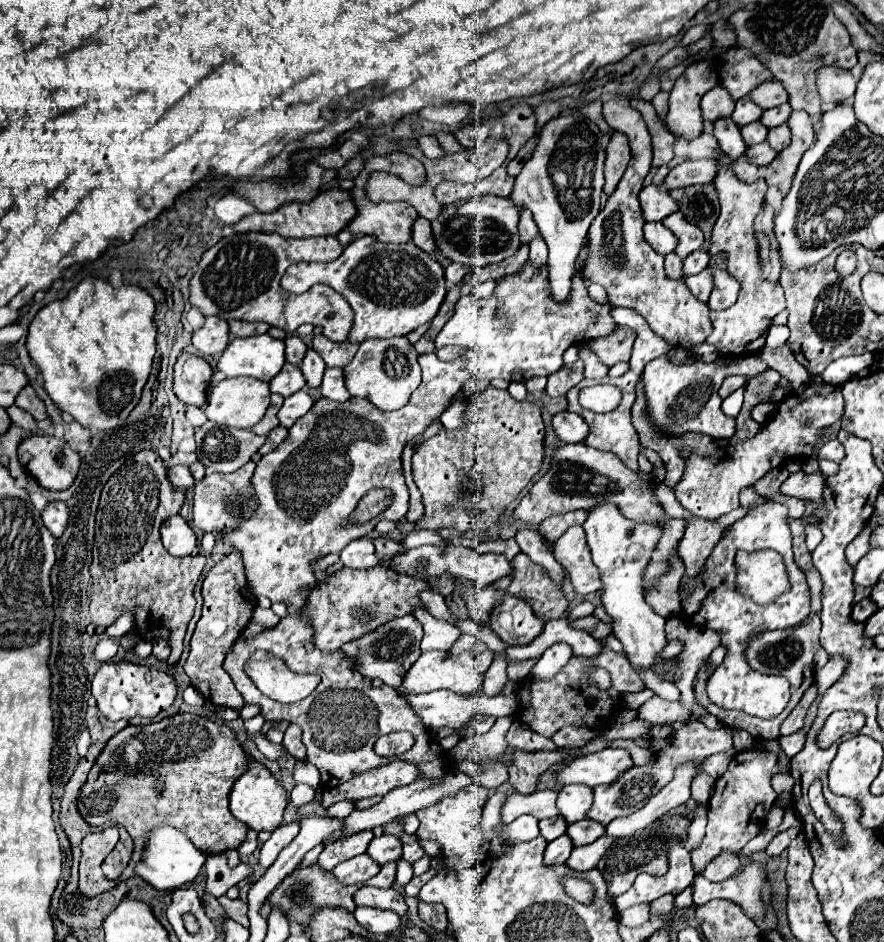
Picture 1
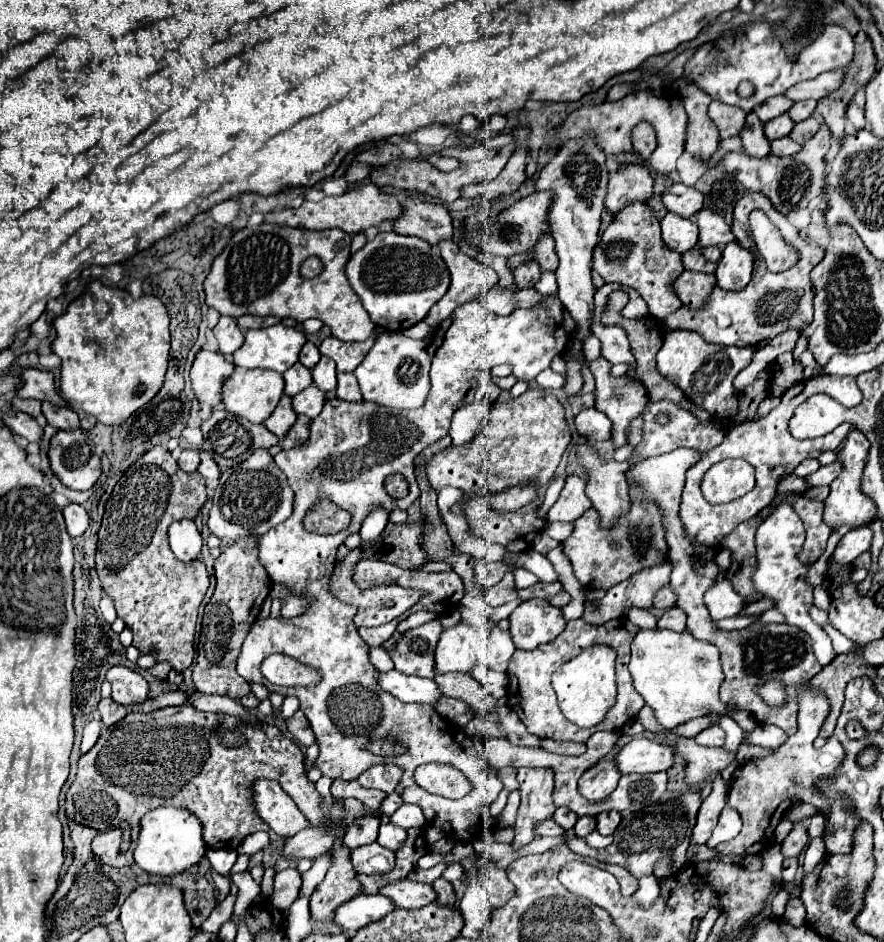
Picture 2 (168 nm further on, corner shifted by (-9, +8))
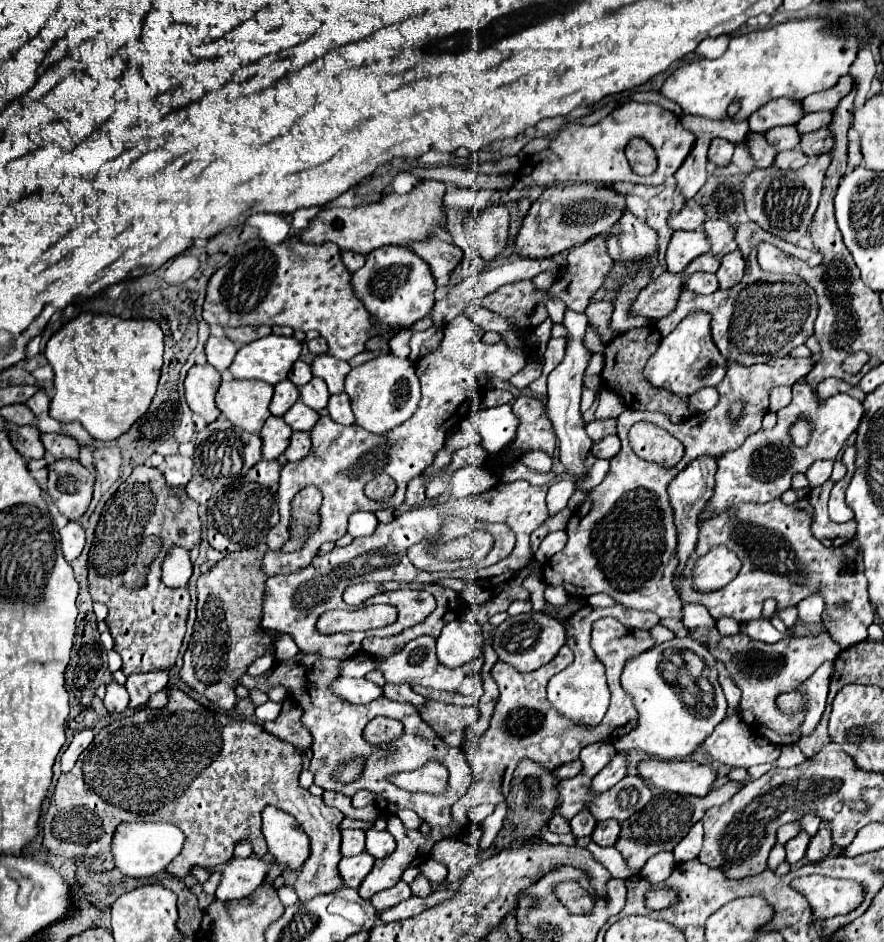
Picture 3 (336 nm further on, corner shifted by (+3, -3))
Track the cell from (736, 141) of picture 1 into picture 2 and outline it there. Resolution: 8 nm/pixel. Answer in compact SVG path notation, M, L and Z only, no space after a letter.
M748 113L746 125L740 131L740 139L750 157L766 157L770 153L770 141L764 137L764 123L754 113Z

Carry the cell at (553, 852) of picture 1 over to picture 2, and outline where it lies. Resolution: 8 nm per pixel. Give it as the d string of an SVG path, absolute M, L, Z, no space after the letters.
M580 817L576 821L576 825L574 825L574 833L576 833L576 837L584 839L588 833L594 831L594 827L596 827L596 819L594 817Z

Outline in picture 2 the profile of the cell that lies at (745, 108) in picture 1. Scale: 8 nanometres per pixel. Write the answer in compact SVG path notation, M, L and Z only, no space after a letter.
M776 95L776 97L770 97L768 101L756 105L756 107L754 107L754 113L756 113L756 115L760 117L760 121L764 123L764 121L768 121L768 119L774 119L774 117L786 113L786 111L790 109L790 105L792 105L792 101L788 101L788 97Z

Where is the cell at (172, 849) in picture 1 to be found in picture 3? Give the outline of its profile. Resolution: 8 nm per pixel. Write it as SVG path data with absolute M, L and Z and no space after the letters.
M124 822L114 830L112 836L112 854L116 868L128 878L148 878L162 872L178 854L184 844L184 834L168 822Z

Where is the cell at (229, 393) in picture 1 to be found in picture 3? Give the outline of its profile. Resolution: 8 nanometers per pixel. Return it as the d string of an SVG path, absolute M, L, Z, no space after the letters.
M230 380L222 382L216 394L216 406L222 414L246 432L260 432L270 416L268 404L272 400L274 386L262 380Z

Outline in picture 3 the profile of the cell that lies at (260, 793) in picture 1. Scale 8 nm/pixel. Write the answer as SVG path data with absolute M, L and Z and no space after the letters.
M268 806L262 812L262 832L274 860L298 874L310 856L310 838L300 824L290 814Z

